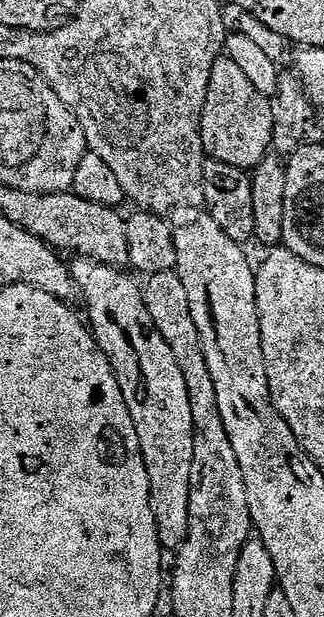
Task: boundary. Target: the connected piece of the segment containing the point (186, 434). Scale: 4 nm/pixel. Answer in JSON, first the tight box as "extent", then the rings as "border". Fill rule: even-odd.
{"extent":[69,256,197,542],"border":[[[79,256],[69,264],[71,276],[75,280],[78,295],[83,295],[87,303],[86,319],[89,327],[95,333],[95,340],[100,350],[109,358],[113,366],[113,374],[121,386],[121,394],[129,406],[129,414],[133,418],[133,426],[137,426],[137,438],[141,442],[141,454],[145,458],[145,466],[149,470],[149,486],[151,487],[151,505],[157,518],[159,539],[164,542],[178,541],[187,535],[189,520],[190,485],[186,480],[195,472],[195,454],[197,441],[195,439],[195,423],[193,422],[193,406],[189,398],[189,386],[185,386],[185,374],[181,374],[181,366],[177,366],[177,358],[165,342],[161,330],[149,318],[149,310],[145,306],[142,287],[131,276],[123,273],[122,267],[113,264],[103,264],[89,256]],[[177,471],[183,479],[177,478]]]}

